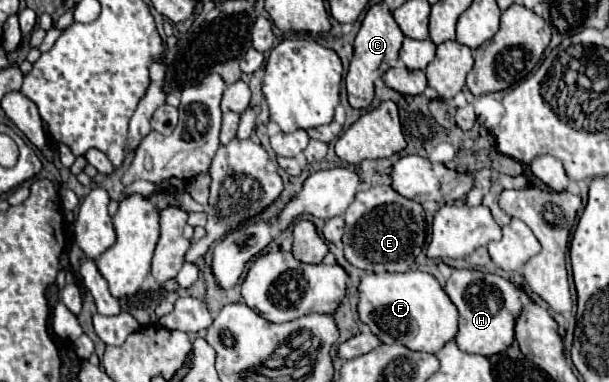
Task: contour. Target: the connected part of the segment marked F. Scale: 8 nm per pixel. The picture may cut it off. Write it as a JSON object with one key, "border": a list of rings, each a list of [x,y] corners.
{"border":[[[421,270],[405,274],[371,274],[361,278],[359,318],[371,326],[371,332],[385,344],[401,344],[409,350],[437,354],[457,336],[457,308],[439,286],[439,282]]]}

